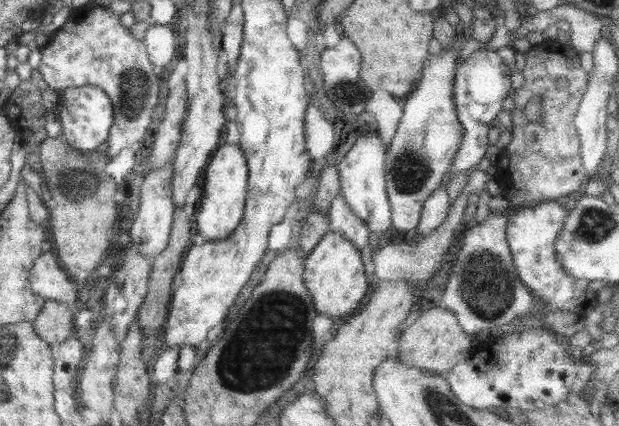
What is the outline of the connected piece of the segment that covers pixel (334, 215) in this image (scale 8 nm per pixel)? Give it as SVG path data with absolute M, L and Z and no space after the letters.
M340 193L332 201L327 215L329 229L346 237L355 248L361 250L369 244L369 229L357 215L350 209L344 196Z

